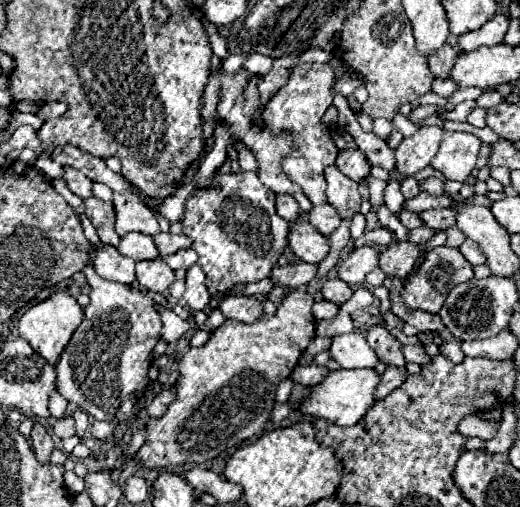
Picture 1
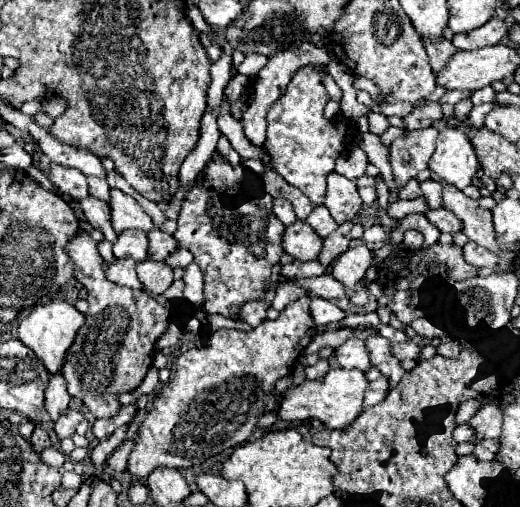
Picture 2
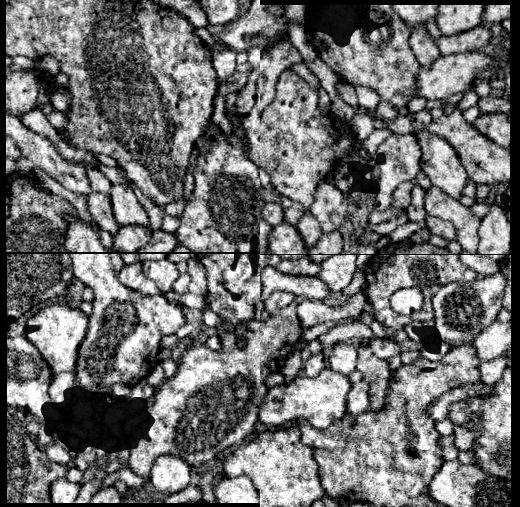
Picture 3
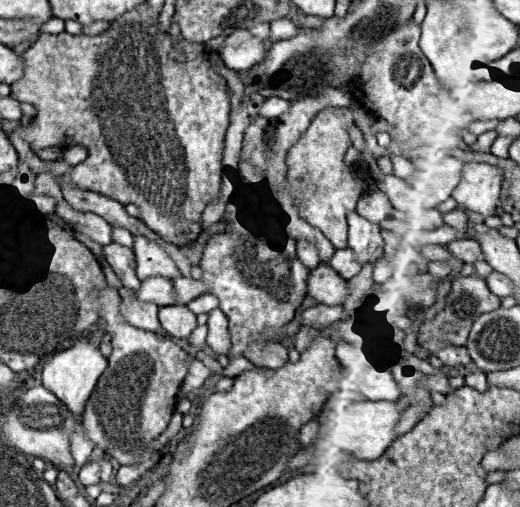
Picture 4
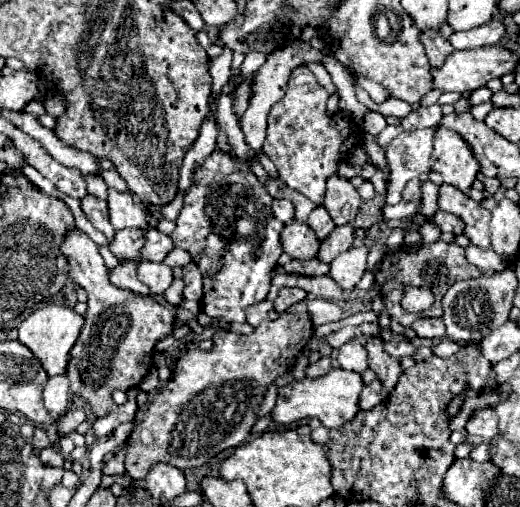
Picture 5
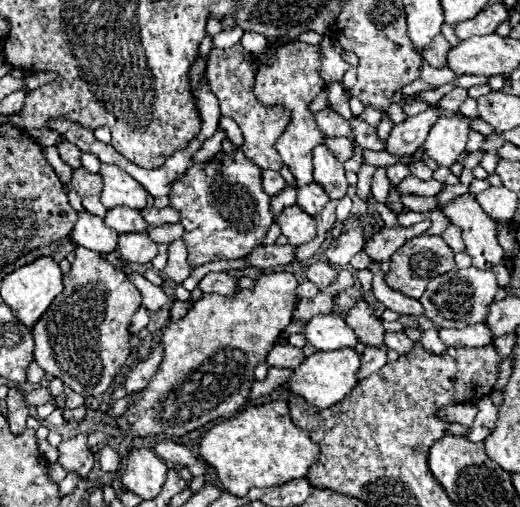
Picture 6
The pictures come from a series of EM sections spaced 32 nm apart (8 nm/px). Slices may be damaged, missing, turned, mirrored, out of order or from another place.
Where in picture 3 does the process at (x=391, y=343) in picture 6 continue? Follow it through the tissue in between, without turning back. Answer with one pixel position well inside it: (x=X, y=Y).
(x=386, y=349)

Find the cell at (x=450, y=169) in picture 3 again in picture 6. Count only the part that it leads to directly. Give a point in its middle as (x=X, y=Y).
(x=448, y=138)

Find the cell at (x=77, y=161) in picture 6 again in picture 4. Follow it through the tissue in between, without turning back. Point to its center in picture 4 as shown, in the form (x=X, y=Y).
(x=96, y=228)

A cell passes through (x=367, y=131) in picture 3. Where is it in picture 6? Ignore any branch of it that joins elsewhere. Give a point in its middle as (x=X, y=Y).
(x=371, y=116)

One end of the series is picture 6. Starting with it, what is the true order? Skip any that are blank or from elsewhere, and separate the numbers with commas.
6, 1, 4, 2, 5, 3

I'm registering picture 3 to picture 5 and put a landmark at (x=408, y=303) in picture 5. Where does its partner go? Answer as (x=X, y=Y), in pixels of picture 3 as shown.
(x=399, y=304)

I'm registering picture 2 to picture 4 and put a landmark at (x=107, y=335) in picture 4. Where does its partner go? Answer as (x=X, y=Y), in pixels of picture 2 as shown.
(x=84, y=289)

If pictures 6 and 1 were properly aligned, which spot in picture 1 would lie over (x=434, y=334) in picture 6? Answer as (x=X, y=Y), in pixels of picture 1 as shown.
(x=455, y=347)

